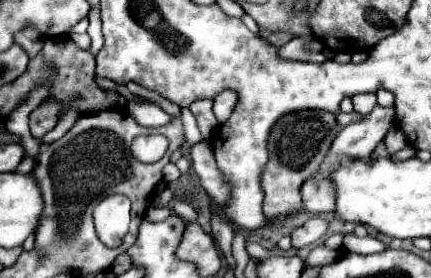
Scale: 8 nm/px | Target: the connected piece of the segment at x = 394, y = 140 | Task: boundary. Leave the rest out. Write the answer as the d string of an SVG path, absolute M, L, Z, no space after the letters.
M390 128L390 132L384 138L384 144L386 144L388 154L392 156L392 154L396 154L398 150L402 150L406 146L406 136L400 128Z

